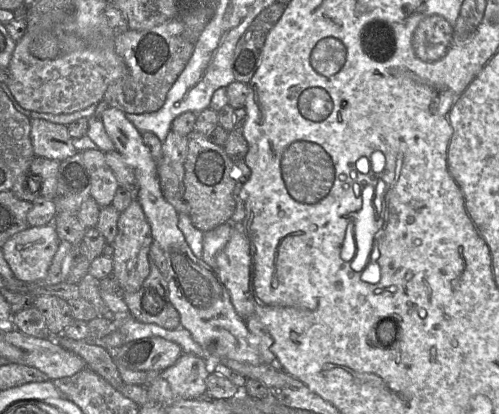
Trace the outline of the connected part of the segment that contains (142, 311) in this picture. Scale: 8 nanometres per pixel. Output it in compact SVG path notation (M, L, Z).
M149 251L150 273L140 289L122 293L129 312L137 321L152 323L168 330L181 327L180 314L169 298L168 283Z

